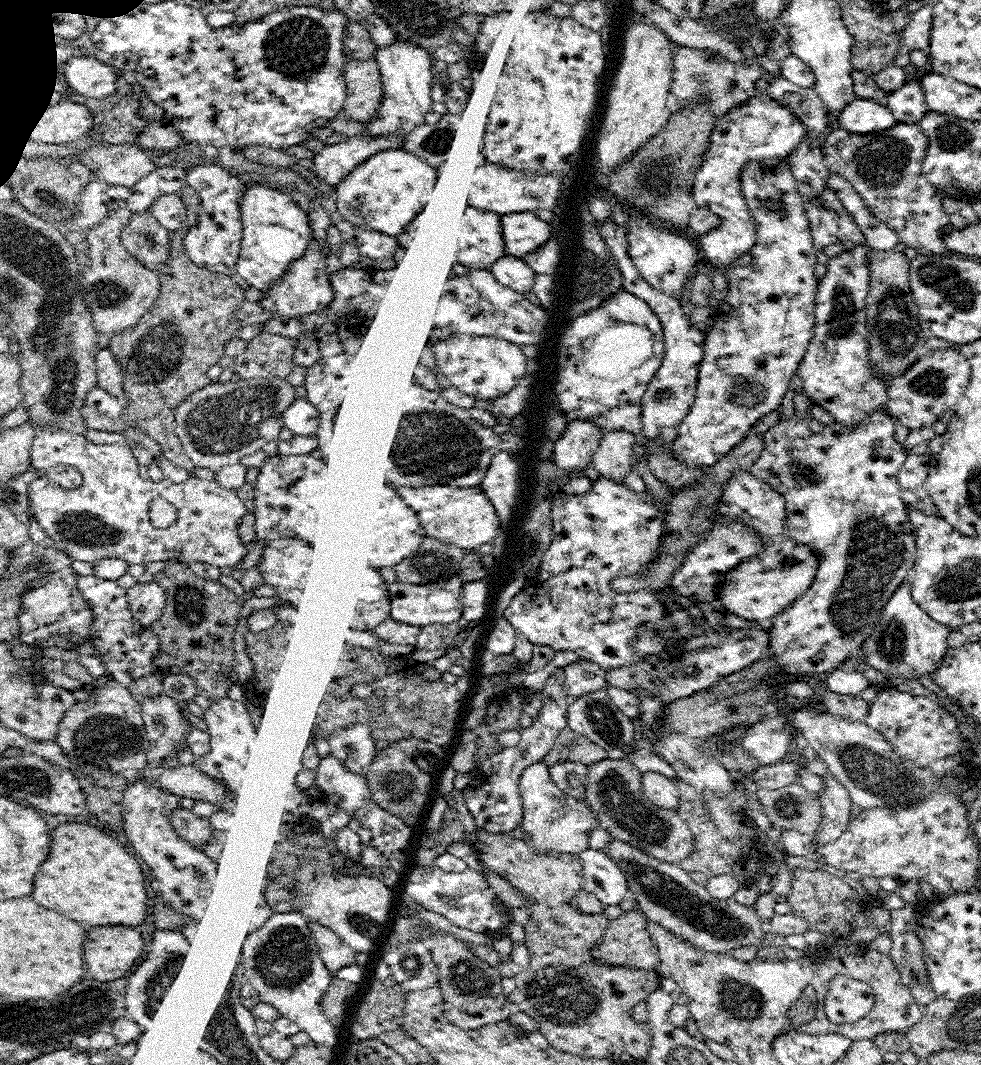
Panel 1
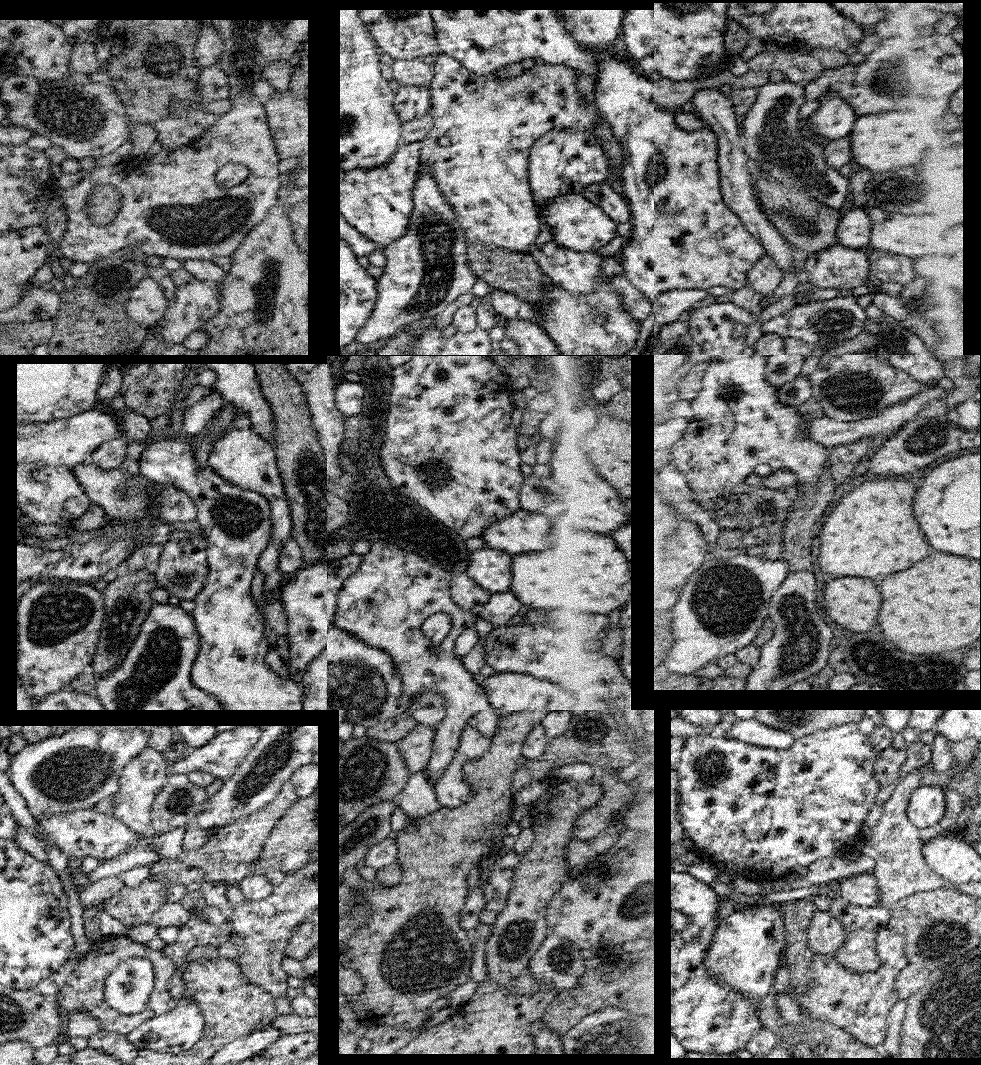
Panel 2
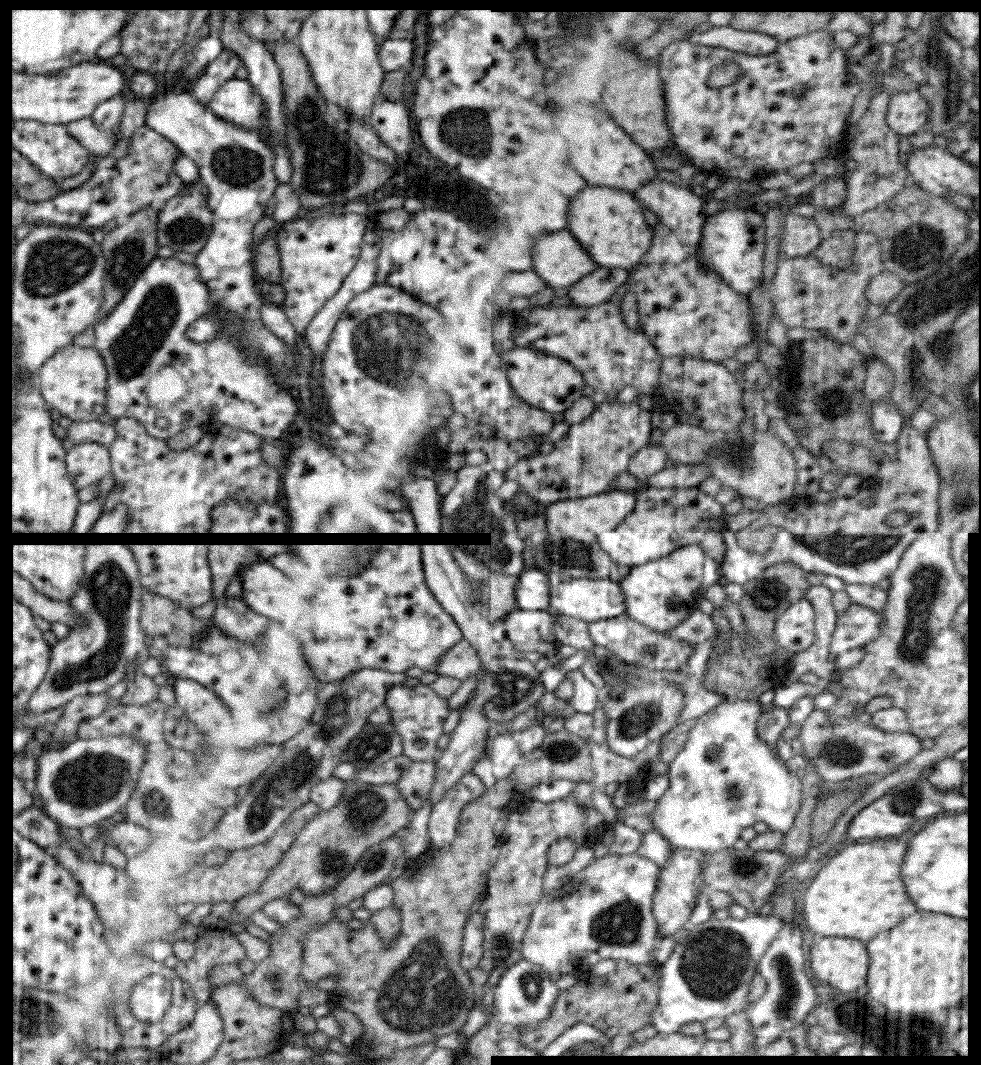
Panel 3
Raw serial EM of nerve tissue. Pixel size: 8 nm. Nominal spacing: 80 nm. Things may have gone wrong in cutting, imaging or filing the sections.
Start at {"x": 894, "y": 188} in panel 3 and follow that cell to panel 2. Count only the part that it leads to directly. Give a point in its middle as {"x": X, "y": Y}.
{"x": 899, "y": 869}

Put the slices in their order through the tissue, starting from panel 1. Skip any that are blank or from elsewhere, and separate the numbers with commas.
1, 2, 3

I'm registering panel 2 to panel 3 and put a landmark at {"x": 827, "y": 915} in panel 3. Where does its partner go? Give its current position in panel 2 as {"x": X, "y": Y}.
{"x": 844, "y": 555}

